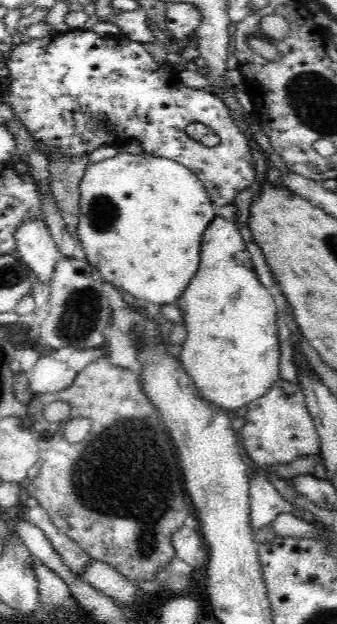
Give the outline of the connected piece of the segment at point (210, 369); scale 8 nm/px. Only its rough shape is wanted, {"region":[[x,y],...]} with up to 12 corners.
{"region":[[216,216],[177,300],[183,369],[243,410],[280,376],[272,293]]}

